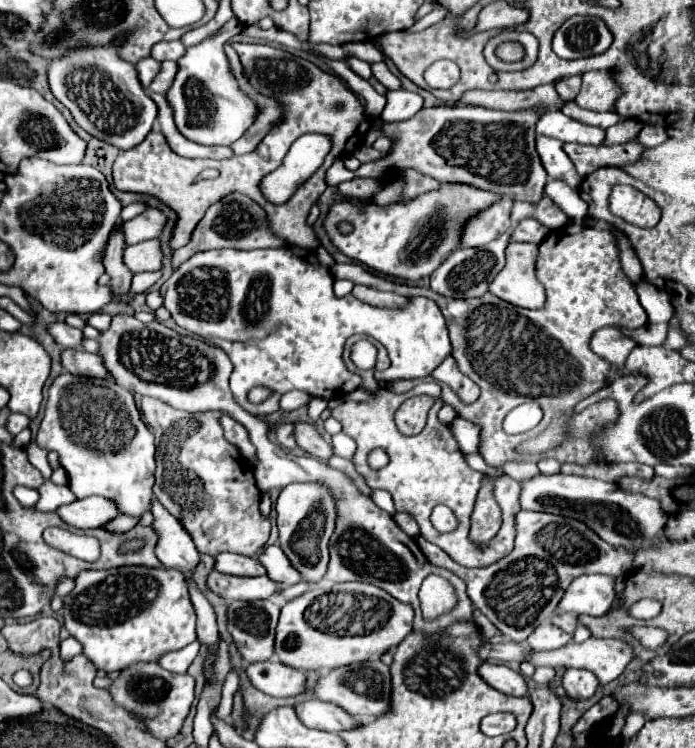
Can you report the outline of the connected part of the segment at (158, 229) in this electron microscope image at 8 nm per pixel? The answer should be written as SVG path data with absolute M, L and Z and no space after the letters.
M150 208L144 214L128 220L122 224L122 232L126 232L126 244L138 244L150 238L158 238L162 234L162 228L166 226L168 216L164 210Z

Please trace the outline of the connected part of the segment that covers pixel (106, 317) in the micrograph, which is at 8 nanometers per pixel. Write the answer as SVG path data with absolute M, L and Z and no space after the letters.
M96 312L96 314L92 314L92 316L90 316L88 324L90 324L90 326L94 326L94 328L98 328L100 332L104 332L104 330L110 326L110 320L112 320L112 316L110 316L110 314Z

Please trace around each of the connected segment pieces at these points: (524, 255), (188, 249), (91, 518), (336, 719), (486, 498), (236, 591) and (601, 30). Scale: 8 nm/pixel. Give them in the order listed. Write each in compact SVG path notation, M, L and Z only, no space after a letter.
M510 244L506 248L506 266L492 280L490 292L520 308L542 308L546 294L536 280L536 258L538 244Z
M230 194L226 198L222 198L218 204L212 204L206 212L206 216L200 220L200 224L196 226L190 244L186 244L184 248L174 250L174 258L172 264L174 268L178 268L184 260L188 260L190 256L194 256L196 252L202 250L212 250L212 248L236 248L236 250L254 250L254 248L278 248L284 246L284 240L276 240L266 226L266 218L264 218L264 210L254 204L254 200L250 200L248 196L238 196L238 194Z
M102 496L76 500L68 506L60 506L56 512L62 516L62 520L76 528L100 528L122 514L114 500Z
M314 698L298 704L296 712L306 726L324 730L324 732L342 732L342 730L352 730L360 726L360 722L354 720L344 708L332 702L322 702Z
M484 478L472 514L470 538L478 540L478 544L488 544L500 530L500 524L502 524L502 510L494 500L494 486L488 478Z
M212 572L208 576L208 586L214 594L226 600L266 600L280 595L280 586L267 575L260 577L240 577Z
M572 16L558 28L552 40L552 50L560 58L576 60L602 54L608 50L610 44L612 44L610 30L600 18Z

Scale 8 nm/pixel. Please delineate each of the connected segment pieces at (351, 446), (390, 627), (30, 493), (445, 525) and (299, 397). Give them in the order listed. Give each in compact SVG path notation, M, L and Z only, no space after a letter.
M340 432L332 437L332 444L336 455L352 460L357 448L356 442L352 438Z
M320 582L306 594L288 600L276 628L276 656L298 670L334 670L382 656L412 632L414 610L378 586L364 582Z
M16 486L14 488L14 496L22 506L34 506L40 500L40 494L36 488L28 488L28 486Z
M438 506L438 508L434 508L430 520L432 520L434 528L438 528L440 532L450 532L450 530L456 528L454 514L452 514L450 508L446 508L446 506Z
M286 392L282 398L280 398L280 408L290 412L290 410L298 410L302 406L306 406L308 402L312 400L310 394L304 394L304 392Z

